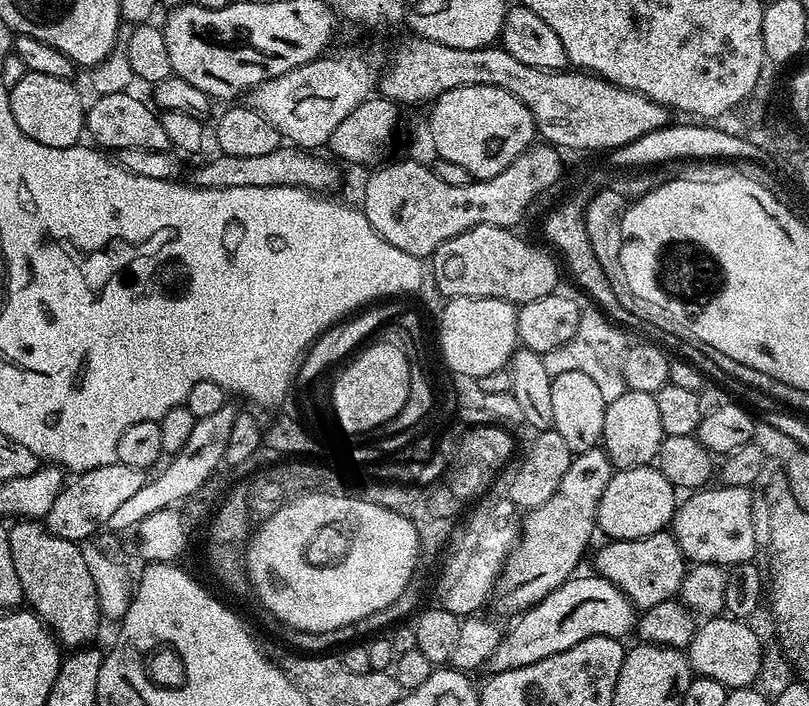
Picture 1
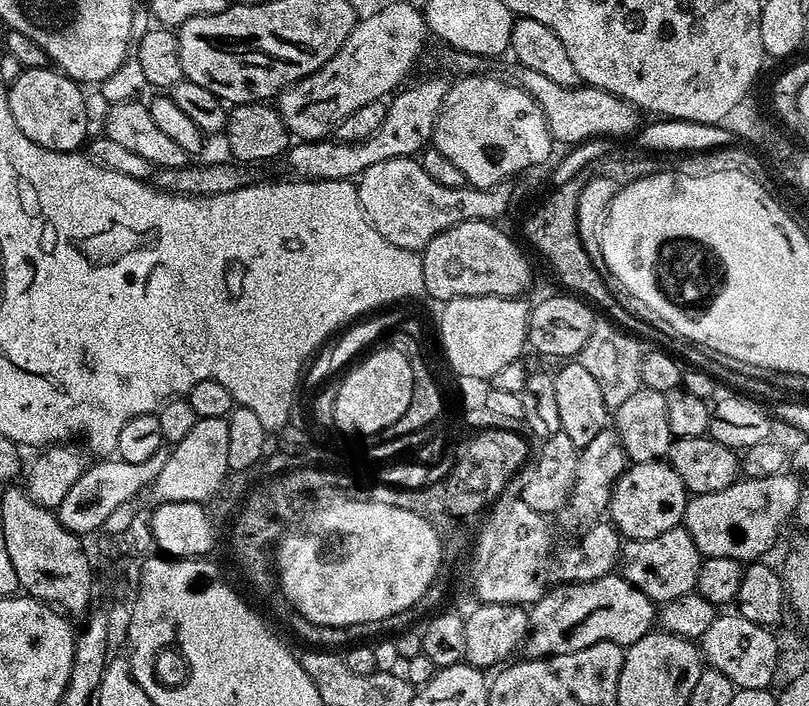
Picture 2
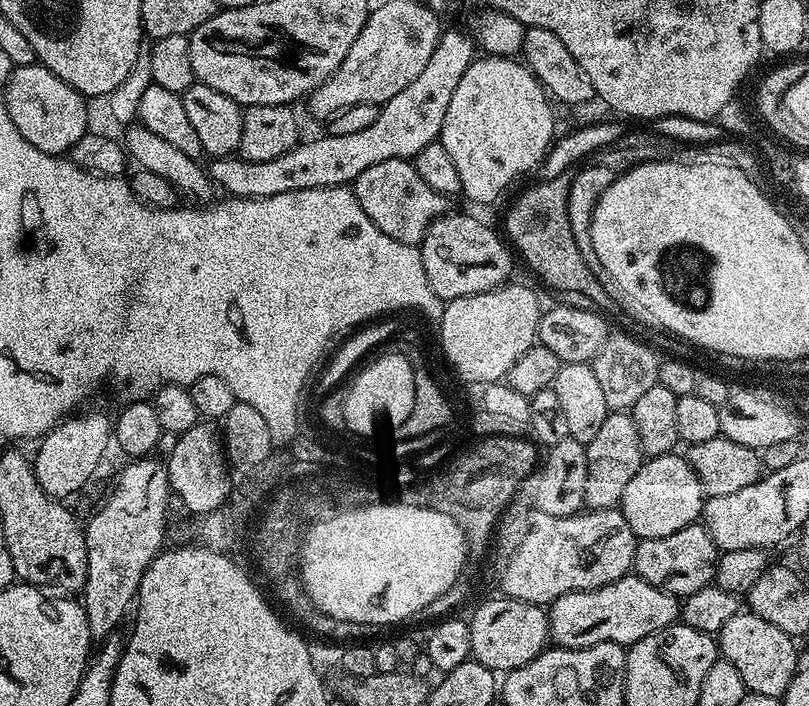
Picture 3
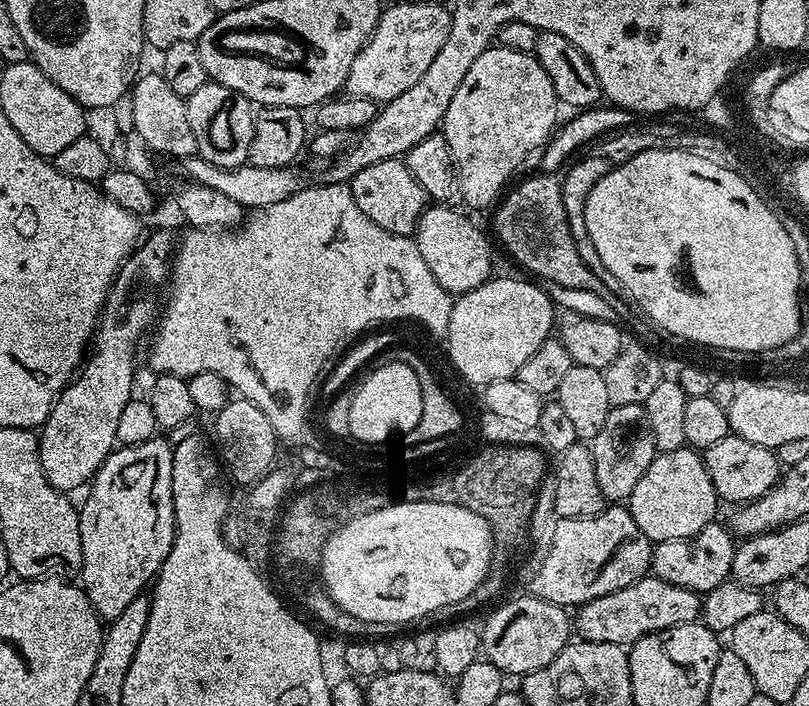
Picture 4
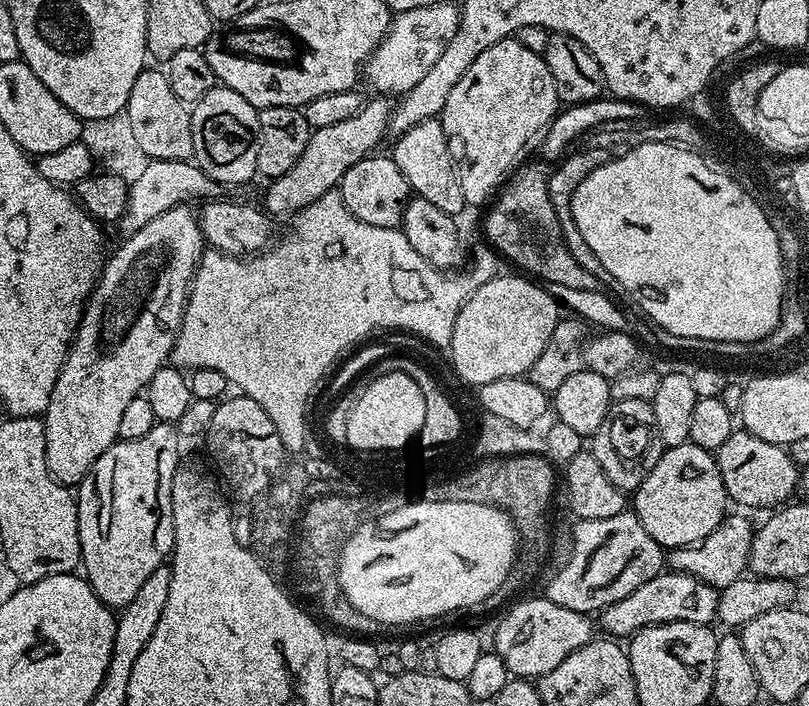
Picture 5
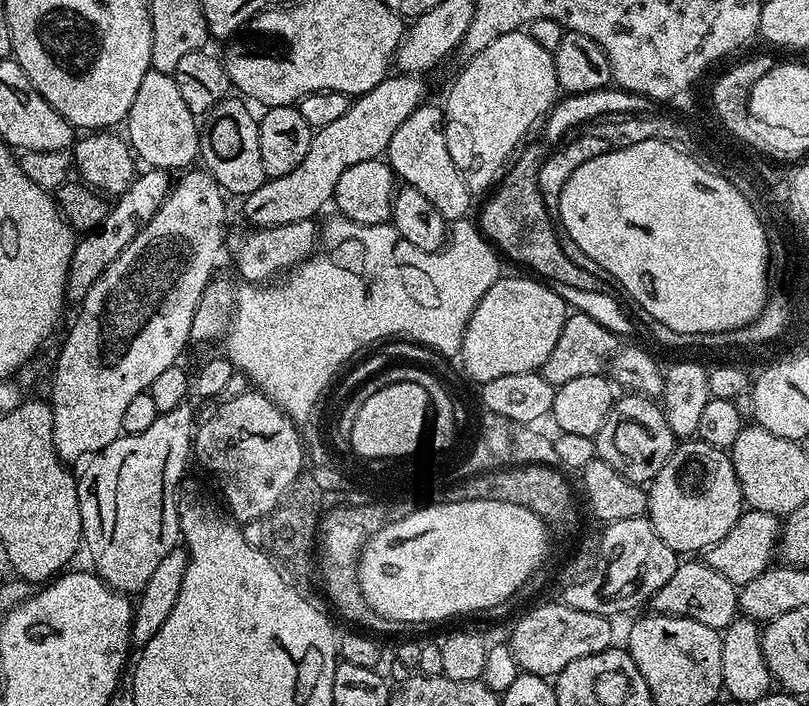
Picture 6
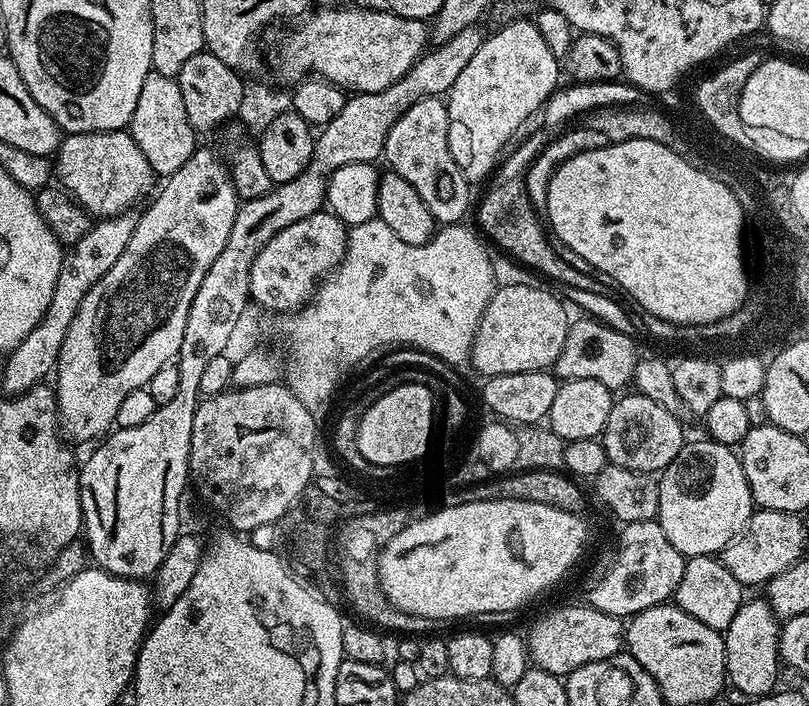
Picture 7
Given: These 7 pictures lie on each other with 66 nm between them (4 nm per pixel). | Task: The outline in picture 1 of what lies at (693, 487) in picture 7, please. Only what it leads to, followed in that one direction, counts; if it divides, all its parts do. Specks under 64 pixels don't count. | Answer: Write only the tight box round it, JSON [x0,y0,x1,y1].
[596,464,678,540]

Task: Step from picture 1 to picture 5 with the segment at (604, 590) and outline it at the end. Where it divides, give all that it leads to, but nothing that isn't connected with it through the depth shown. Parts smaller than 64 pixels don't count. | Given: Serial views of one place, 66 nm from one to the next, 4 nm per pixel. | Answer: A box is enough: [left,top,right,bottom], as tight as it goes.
[599,570,720,638]

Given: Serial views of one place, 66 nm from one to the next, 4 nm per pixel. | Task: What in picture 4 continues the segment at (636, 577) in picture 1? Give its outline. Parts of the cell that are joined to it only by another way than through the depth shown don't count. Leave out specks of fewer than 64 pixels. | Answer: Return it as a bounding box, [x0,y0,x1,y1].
[651,522,737,594]

